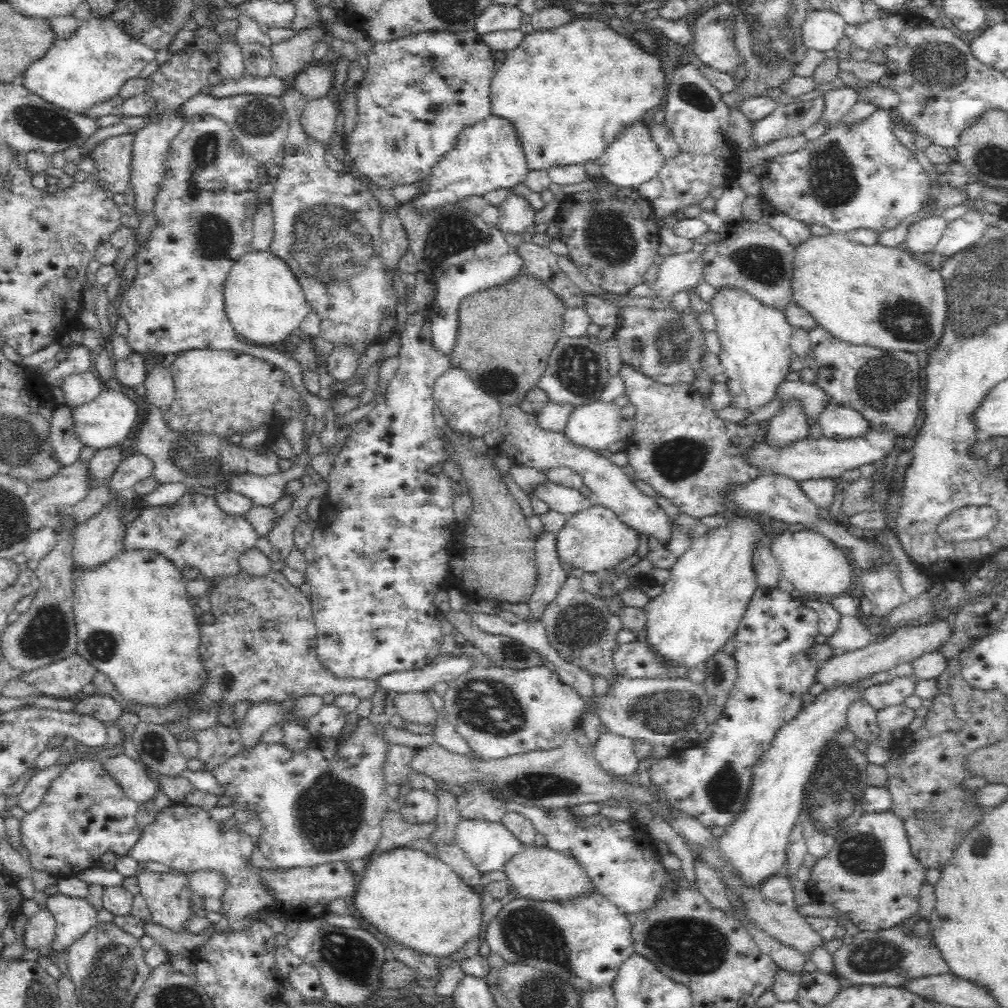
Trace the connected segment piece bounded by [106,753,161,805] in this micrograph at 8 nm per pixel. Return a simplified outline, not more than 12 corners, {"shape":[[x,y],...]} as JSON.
{"shape":[[124,753],[106,767],[137,805],[155,798],[161,784],[137,758]]}

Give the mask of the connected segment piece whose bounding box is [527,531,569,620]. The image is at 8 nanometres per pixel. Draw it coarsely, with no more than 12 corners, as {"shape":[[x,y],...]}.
{"shape":[[558,533],[535,537],[538,579],[528,620],[538,620],[568,581],[557,553]]}

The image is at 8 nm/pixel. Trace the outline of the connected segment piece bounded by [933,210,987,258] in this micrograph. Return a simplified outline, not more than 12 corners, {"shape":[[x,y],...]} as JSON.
{"shape":[[970,210],[949,222],[933,250],[950,258],[974,245],[986,230]]}

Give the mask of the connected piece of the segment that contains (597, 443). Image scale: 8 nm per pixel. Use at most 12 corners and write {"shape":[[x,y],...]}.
{"shape":[[602,400],[573,408],[563,437],[598,453],[622,440],[620,410]]}

